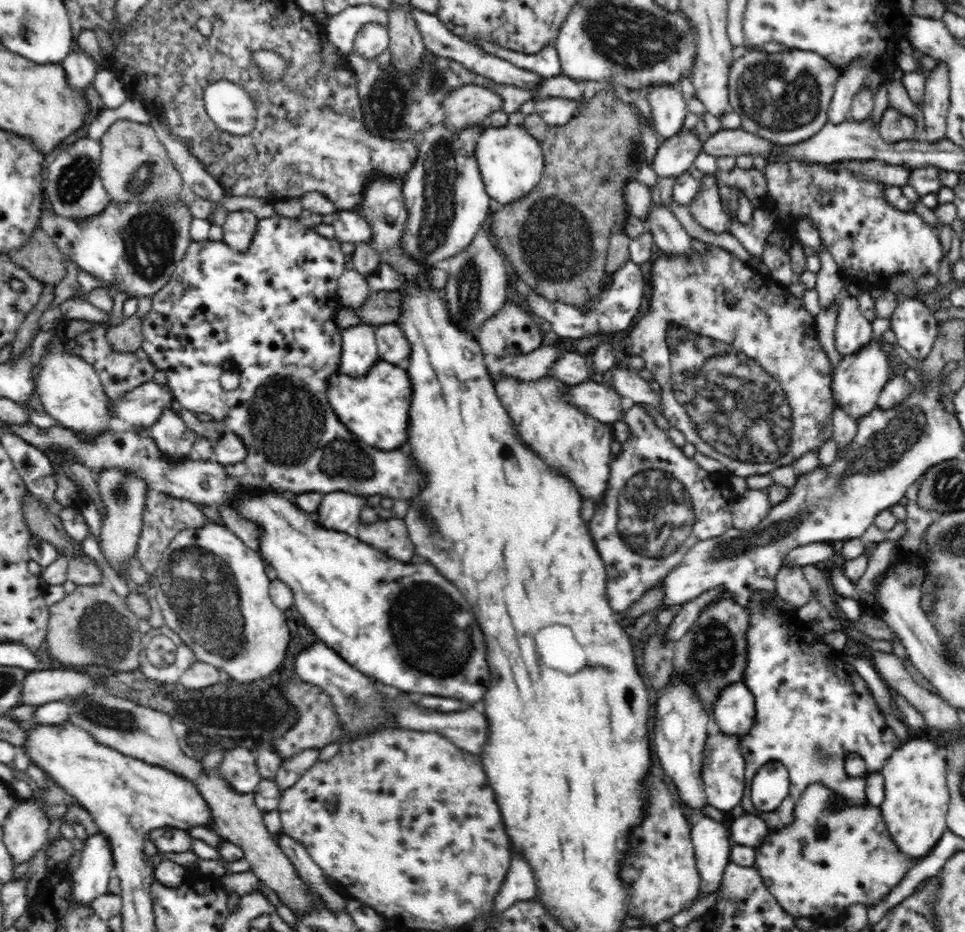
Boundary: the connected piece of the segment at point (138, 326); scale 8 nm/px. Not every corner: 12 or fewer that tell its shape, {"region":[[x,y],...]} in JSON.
{"region":[[140,316],[107,330],[114,351],[133,353],[142,344]]}

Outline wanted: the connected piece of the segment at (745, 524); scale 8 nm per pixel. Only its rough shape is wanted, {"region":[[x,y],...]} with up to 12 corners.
{"region":[[766,489],[733,504],[733,527],[750,532],[770,512]]}

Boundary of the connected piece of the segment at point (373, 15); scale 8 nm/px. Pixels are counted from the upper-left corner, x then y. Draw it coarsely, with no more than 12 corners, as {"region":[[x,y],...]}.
{"region":[[348,6],[327,20],[324,30],[337,50],[353,51],[359,28],[380,23],[385,9]]}

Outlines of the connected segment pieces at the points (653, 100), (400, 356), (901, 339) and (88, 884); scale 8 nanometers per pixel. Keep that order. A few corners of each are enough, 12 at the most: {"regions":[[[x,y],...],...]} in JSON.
{"regions":[[[650,85],[645,105],[665,139],[688,110],[678,87]],[[399,325],[374,329],[379,358],[405,367],[411,348]],[[918,299],[897,302],[890,338],[926,359],[937,338],[934,310]],[[102,833],[84,840],[70,908],[108,893],[114,873]]]}

